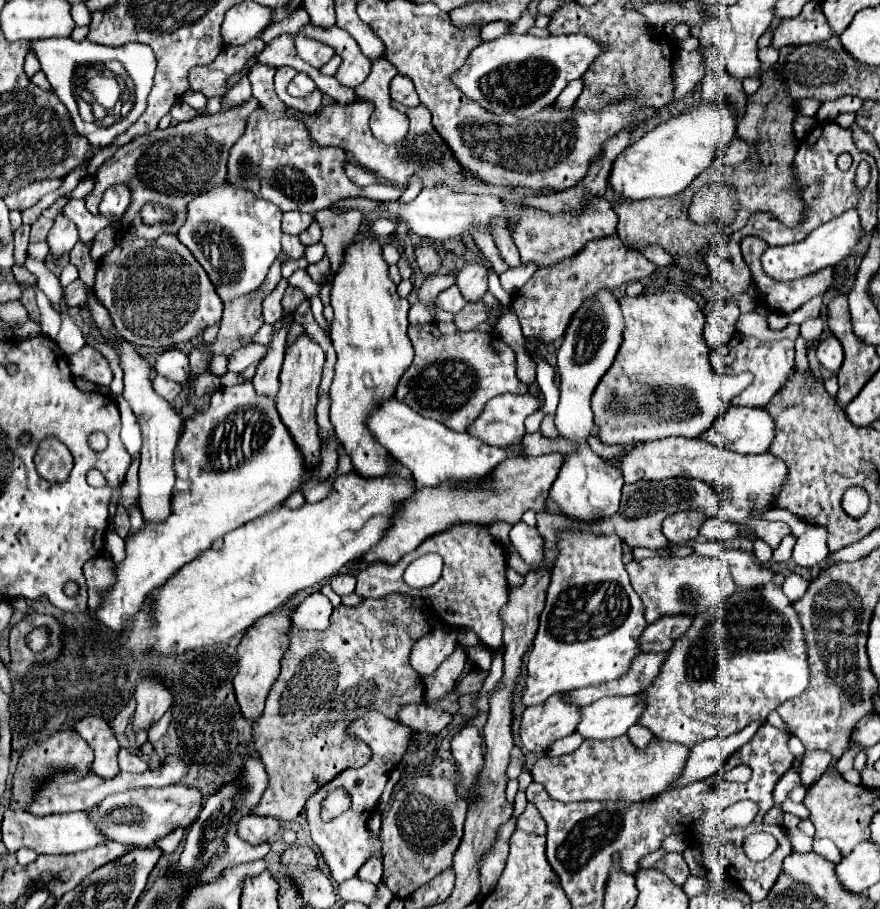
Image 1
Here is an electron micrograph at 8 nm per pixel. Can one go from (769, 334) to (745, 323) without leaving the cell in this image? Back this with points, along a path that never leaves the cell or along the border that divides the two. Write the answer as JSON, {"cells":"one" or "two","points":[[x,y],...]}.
{"cells":"one","points":[[757,329]]}

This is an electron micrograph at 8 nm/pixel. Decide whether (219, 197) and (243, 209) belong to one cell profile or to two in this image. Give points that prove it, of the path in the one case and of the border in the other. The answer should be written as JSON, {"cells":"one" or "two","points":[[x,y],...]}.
{"cells":"one","points":[[233,201]]}

